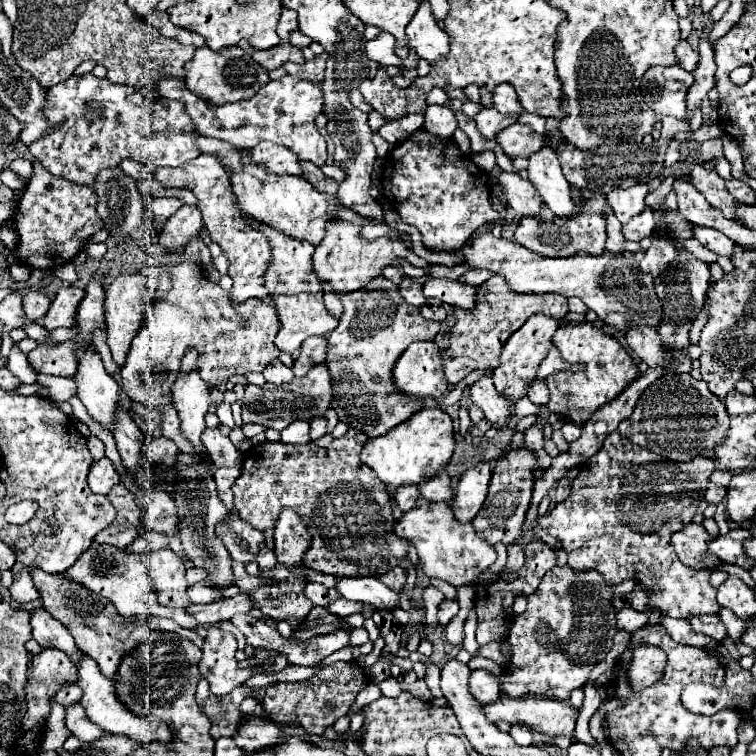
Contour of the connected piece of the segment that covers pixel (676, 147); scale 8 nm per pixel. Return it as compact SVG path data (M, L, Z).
M676 138L670 140L670 146L666 150L666 158L664 158L664 166L672 166L680 160L680 142Z

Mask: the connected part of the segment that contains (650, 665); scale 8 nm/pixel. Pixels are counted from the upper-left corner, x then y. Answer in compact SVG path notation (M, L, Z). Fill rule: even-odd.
M640 644L634 648L634 658L628 668L628 678L636 690L654 684L662 678L662 670L666 666L666 654L654 646Z

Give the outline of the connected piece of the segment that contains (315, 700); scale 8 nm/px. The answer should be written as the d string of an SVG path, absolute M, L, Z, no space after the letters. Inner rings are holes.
M334 662L332 666L324 666L316 676L312 676L310 680L304 682L294 682L294 684L272 684L266 688L266 696L264 696L264 710L270 716L270 720L278 722L278 724L300 724L300 726L308 726L308 734L322 734L326 726L332 726L336 718L344 716L348 712L348 708L352 706L356 694L366 686L366 670L360 668L356 662L348 664L348 662Z

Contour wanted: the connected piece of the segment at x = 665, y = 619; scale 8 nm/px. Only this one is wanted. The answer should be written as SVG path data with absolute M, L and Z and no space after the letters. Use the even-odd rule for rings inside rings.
M662 616L662 622L660 622L666 632L672 636L674 642L678 642L678 638L694 638L694 630L690 628L690 624L686 620L676 620L676 618L670 618L670 616Z

